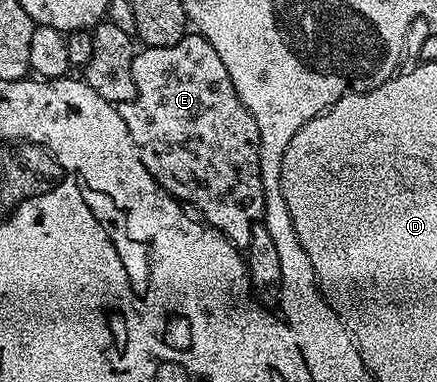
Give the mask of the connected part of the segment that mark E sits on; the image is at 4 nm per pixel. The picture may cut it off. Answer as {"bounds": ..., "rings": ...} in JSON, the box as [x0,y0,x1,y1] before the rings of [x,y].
{"bounds":[120,32,264,248],"rings":[[[190,32],[178,43],[172,44],[171,47],[145,47],[139,49],[132,60],[132,80],[136,80],[136,96],[130,102],[121,103],[120,109],[124,124],[128,124],[132,144],[136,144],[136,152],[140,152],[140,160],[144,164],[144,168],[148,168],[148,172],[152,172],[154,179],[173,198],[197,211],[209,225],[219,230],[231,244],[239,248],[249,246],[254,226],[259,225],[264,218],[264,184],[260,180],[260,156],[258,155],[260,132],[256,128],[256,120],[252,120],[252,112],[248,112],[248,108],[244,108],[236,88],[232,88],[228,68],[224,68],[220,56],[216,56],[216,48],[212,48],[212,44],[208,44],[208,40],[202,37],[201,34]]]}

